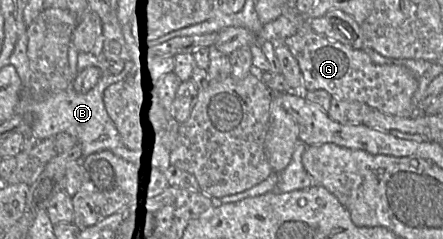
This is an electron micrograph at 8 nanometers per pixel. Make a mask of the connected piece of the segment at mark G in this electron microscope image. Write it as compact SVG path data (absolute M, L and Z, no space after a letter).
M309 27L299 29L295 35L286 38L283 43L299 64L304 79L304 91L325 90L332 98L364 103L382 113L397 117L413 117L417 113L417 107L412 104L412 97L418 83L406 67L396 64L375 64L362 49L356 50L340 42L332 41L315 33Z

